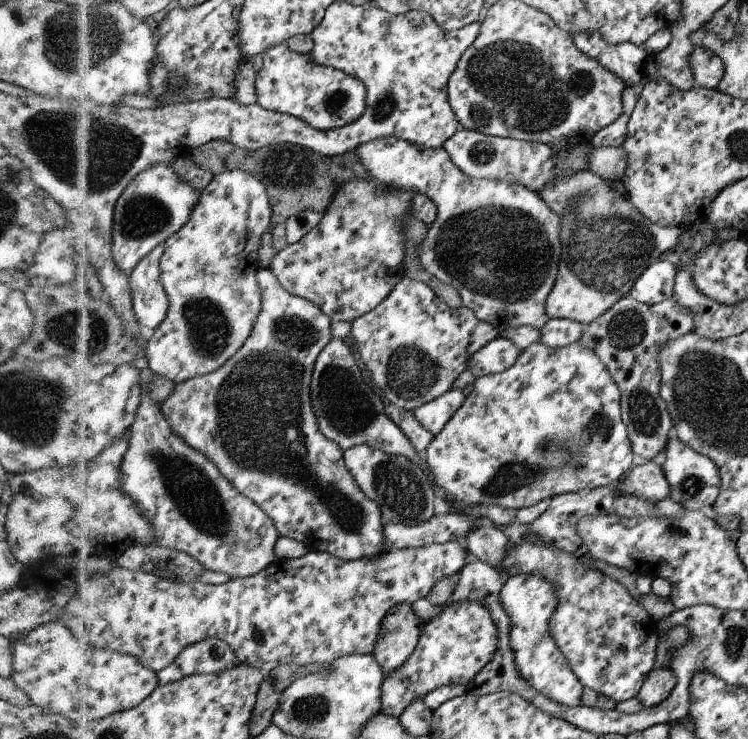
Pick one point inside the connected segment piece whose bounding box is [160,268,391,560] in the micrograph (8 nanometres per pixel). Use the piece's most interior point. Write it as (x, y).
(254, 418)

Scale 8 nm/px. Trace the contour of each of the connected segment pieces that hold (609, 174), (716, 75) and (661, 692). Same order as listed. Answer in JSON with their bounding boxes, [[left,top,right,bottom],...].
[[588,146,628,181],[688,49,725,89],[636,668,677,707]]

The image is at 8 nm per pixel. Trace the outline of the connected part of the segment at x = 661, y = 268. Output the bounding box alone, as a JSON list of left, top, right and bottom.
[628,260,677,305]

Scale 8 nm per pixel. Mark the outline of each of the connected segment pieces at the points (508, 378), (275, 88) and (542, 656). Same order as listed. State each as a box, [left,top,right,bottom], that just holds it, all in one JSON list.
[[424,341,634,513],[257,43,368,131],[500,574,586,707]]

